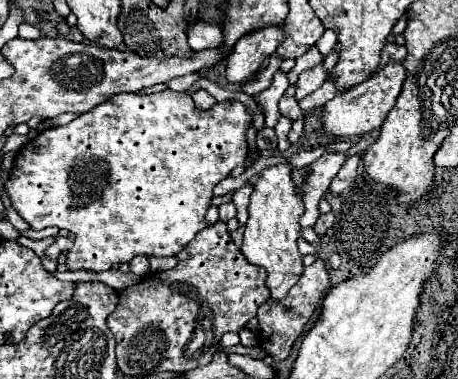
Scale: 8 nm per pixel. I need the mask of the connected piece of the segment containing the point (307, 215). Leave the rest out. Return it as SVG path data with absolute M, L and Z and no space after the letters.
M330 153L330 155L322 155L318 161L310 163L308 167L302 169L292 169L292 179L298 187L302 187L304 193L304 213L300 217L300 227L308 229L316 223L320 211L318 211L318 203L322 199L322 195L328 191L330 181L336 177L336 173L340 171L342 163L346 161L344 153Z

